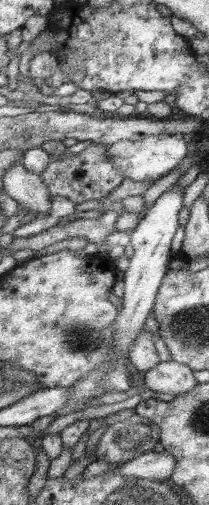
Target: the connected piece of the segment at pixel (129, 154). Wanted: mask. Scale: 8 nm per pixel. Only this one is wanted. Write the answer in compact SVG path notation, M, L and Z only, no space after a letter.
M169 134L150 136L138 141L124 140L106 146L107 155L112 156L112 162L120 172L128 178L138 182L152 181L162 178L164 175L176 169L188 156L188 144L185 137Z

